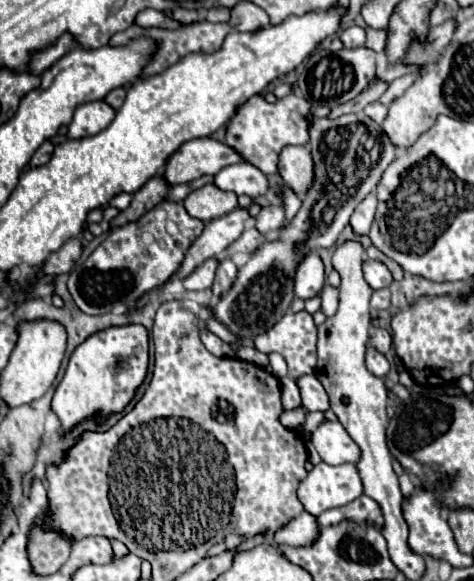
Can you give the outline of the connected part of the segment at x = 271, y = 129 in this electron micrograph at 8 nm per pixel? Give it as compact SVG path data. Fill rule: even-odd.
M260 95L248 99L240 111L230 119L226 129L226 143L240 151L248 163L260 169L266 175L276 173L278 153L286 145L306 145L308 143L308 125L306 115L310 115L310 103L298 95L288 95L286 101L268 103Z

